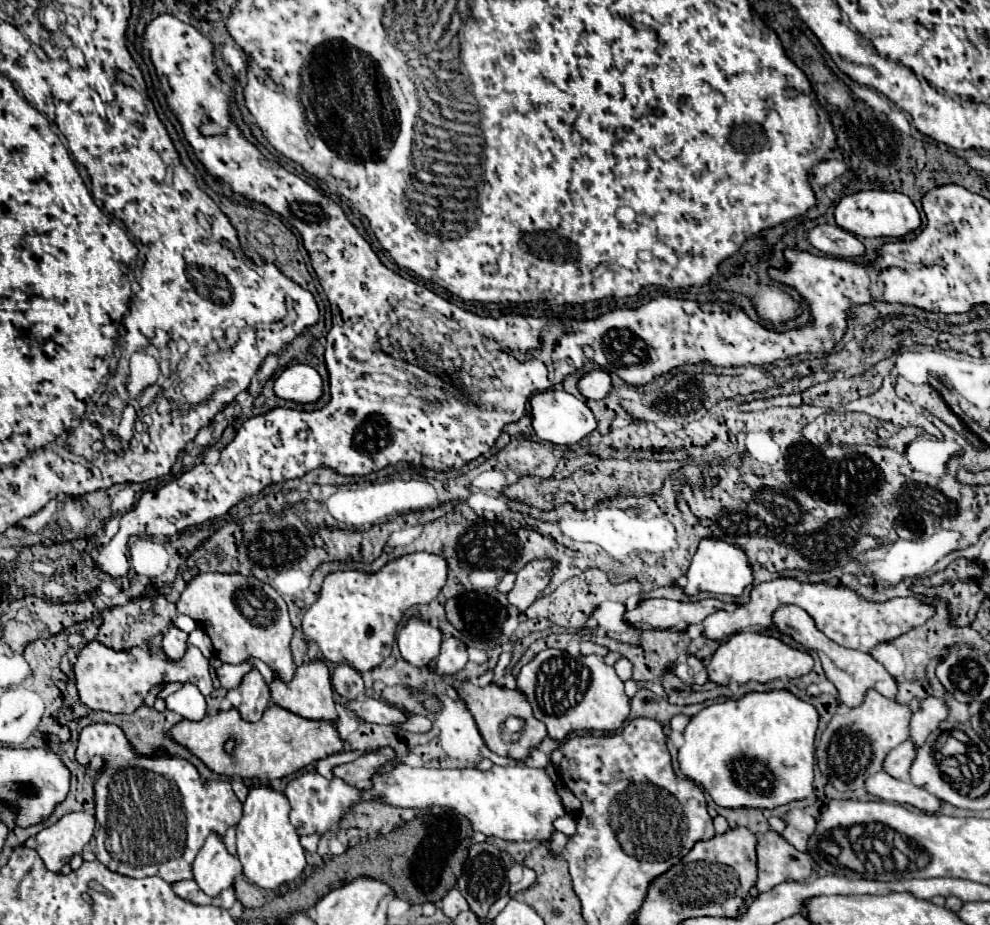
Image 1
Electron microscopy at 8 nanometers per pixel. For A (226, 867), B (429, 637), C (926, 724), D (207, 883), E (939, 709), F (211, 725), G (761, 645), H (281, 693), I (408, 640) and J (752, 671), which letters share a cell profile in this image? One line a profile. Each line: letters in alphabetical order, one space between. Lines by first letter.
A D
B I
C E
F
G J
H

